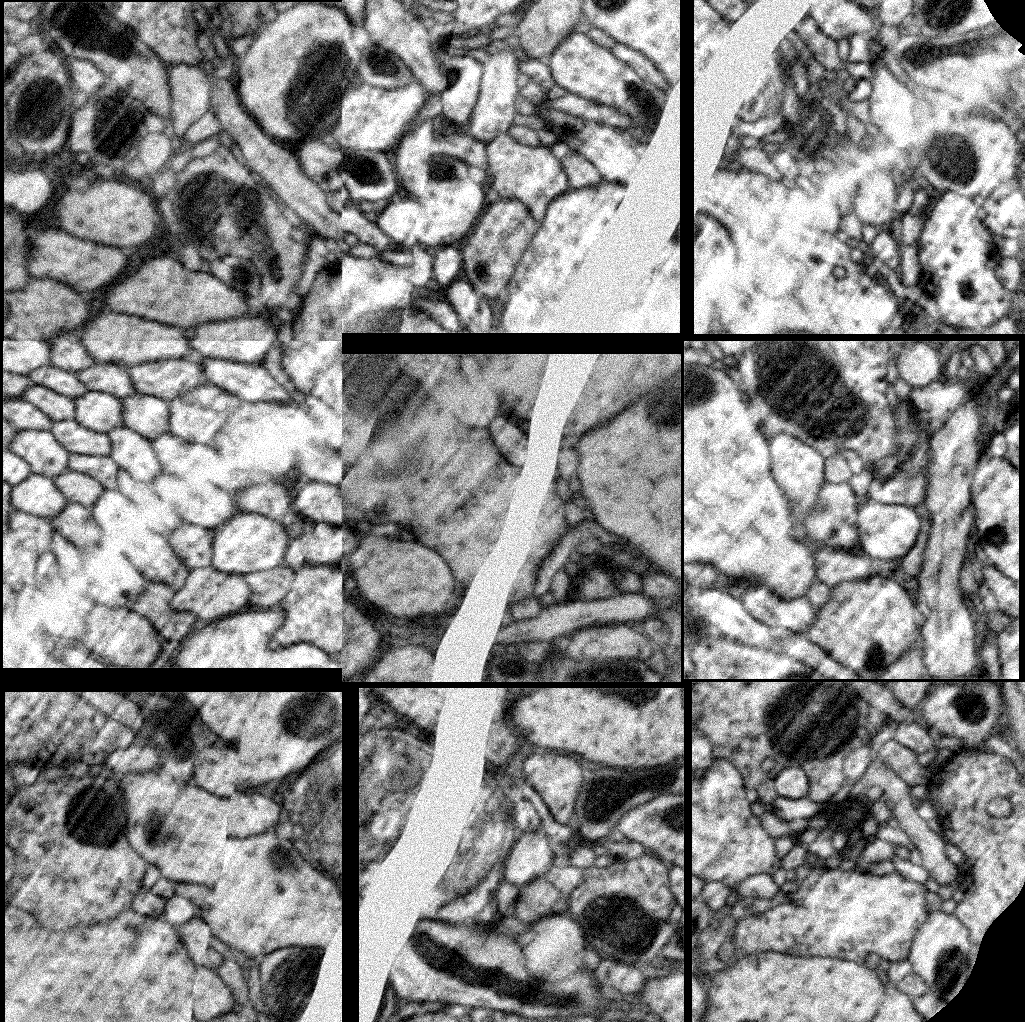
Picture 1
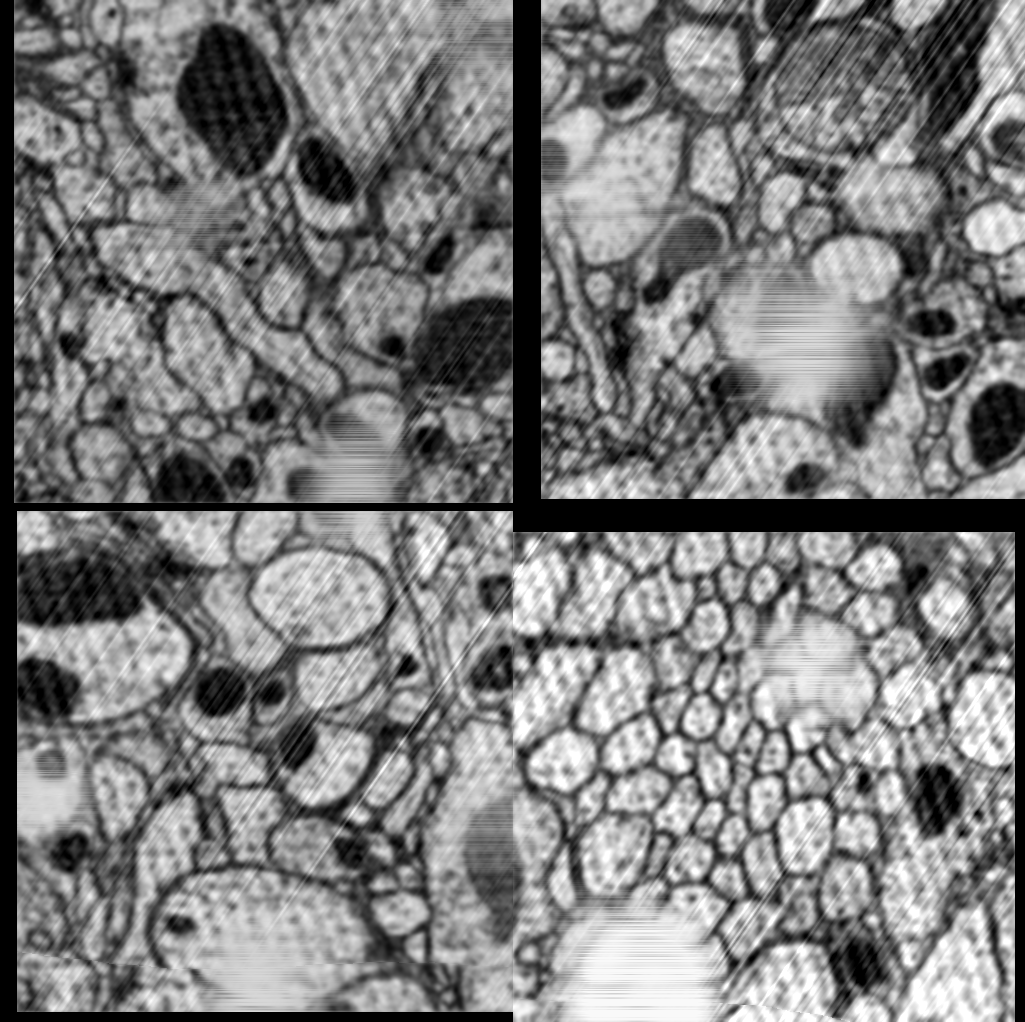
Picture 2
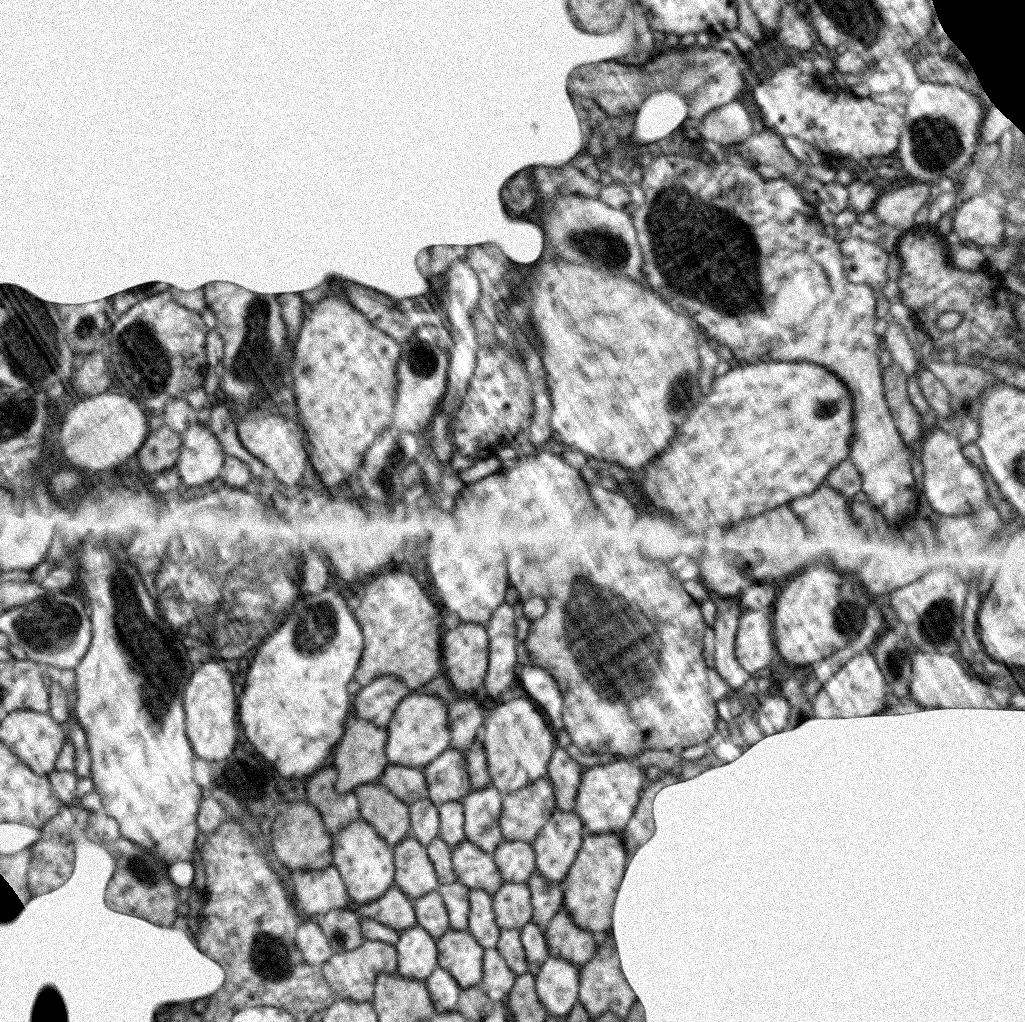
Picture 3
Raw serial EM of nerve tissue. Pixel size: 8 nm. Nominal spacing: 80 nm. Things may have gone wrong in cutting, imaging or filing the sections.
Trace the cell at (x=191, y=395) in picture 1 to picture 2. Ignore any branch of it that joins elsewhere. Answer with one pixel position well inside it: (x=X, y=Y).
(x=644, y=790)

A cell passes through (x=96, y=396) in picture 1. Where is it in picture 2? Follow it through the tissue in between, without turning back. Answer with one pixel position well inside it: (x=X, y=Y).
(x=703, y=718)

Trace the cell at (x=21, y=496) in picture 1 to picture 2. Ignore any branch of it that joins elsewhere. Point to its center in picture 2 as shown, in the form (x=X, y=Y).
(x=808, y=729)

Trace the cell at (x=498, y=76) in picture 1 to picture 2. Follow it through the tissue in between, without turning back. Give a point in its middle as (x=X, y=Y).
(x=226, y=764)

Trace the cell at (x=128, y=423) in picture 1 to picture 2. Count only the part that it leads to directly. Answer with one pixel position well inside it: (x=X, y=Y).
(x=677, y=757)

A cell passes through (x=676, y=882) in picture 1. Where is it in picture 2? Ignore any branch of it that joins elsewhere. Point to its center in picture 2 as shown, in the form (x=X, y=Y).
(x=702, y=350)

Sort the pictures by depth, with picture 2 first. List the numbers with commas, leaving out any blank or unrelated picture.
2, 3, 1

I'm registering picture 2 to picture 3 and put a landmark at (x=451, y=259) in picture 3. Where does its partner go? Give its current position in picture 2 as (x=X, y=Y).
(x=453, y=233)

